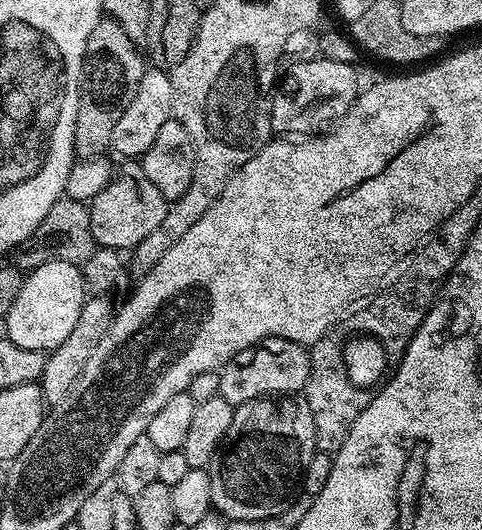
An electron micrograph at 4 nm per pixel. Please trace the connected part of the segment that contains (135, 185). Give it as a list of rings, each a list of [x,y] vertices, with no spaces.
[[[126,160],[122,164],[112,182],[90,202],[89,216],[91,217],[92,237],[98,246],[129,251],[137,247],[143,238],[163,221],[169,203],[159,189],[147,179],[140,162]]]

